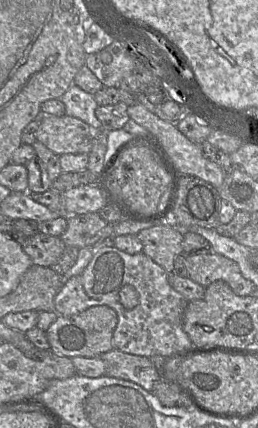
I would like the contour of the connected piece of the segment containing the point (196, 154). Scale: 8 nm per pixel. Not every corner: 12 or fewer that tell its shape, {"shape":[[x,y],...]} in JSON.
{"shape":[[136,102],[129,118],[173,169],[219,188],[226,176],[199,144]]}

